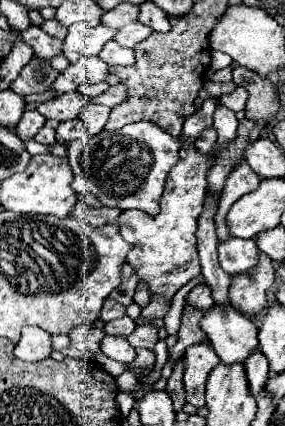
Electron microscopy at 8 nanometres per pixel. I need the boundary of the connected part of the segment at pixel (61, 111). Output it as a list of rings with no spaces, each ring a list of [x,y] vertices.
[[[71,92],[65,96],[59,96],[55,100],[43,102],[37,106],[37,110],[45,116],[45,118],[57,118],[59,122],[63,120],[71,120],[77,118],[81,108],[87,104],[87,100],[79,94],[79,92]]]

